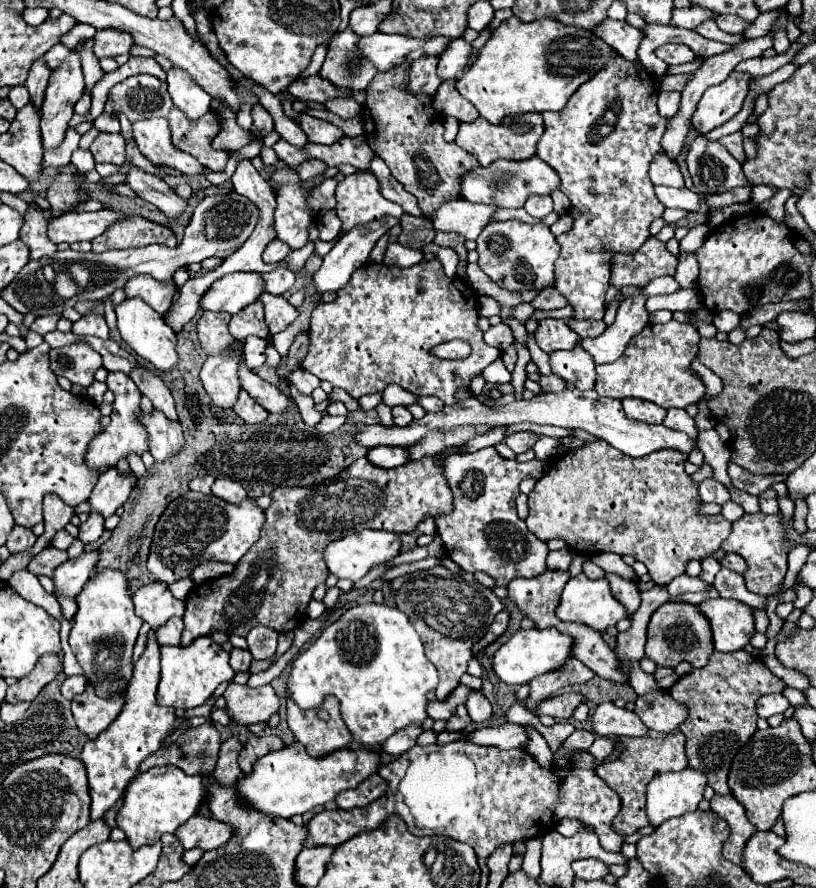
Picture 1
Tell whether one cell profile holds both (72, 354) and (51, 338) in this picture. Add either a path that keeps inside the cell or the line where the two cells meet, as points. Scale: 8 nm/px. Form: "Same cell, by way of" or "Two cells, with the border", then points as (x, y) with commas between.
Two cells, with the border (52, 348), (58, 349), (61, 347), (66, 347), (71, 343), (76, 343), (77, 341), (80, 341), (81, 339)

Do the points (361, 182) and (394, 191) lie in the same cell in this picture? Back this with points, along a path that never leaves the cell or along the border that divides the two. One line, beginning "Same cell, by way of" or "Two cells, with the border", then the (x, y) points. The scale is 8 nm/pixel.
Two cells, with the border (368, 170), (377, 178), (381, 195), (385, 199), (401, 205), (404, 212)

